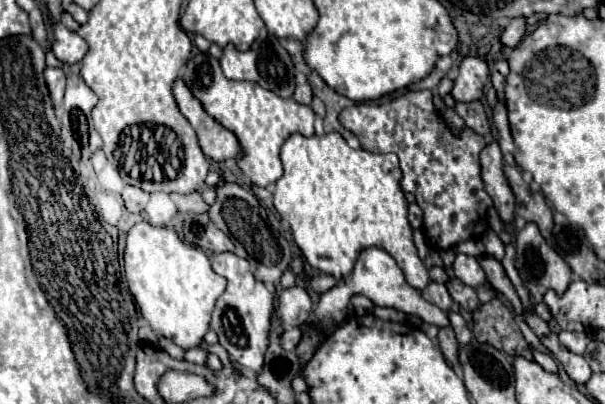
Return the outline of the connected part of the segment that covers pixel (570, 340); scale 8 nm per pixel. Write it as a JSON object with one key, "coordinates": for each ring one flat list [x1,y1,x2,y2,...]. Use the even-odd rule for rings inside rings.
{"coordinates":[[561,331,559,333,559,343,563,347,567,347,569,351,577,353,577,355,583,355,585,353,585,347,589,343,589,335,587,333,567,333,567,331]]}

